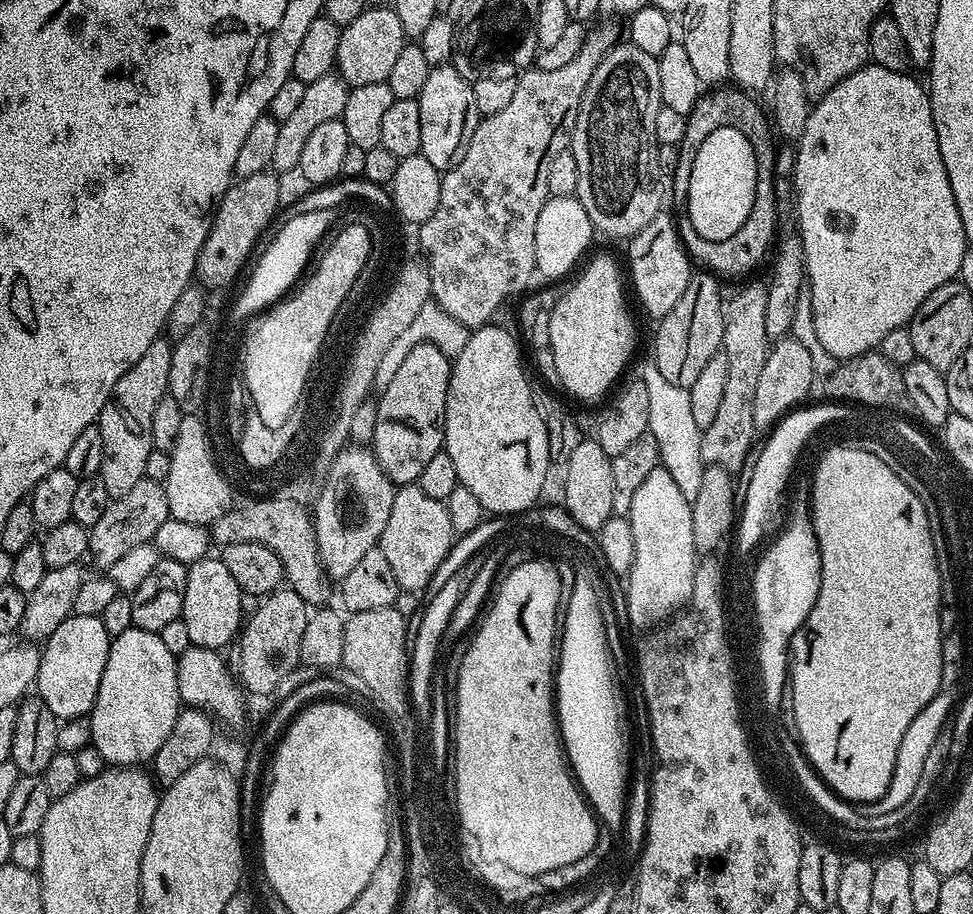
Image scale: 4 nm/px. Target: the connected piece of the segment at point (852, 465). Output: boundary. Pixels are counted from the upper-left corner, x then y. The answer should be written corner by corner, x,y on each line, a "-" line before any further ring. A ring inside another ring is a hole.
846,447
829,448
824,452
820,465
816,468
816,477
810,487
810,511
812,514
812,532
816,536
820,558
820,589
818,598
804,620
804,626
792,636
790,647
790,675
792,674
792,716
796,719
795,735
803,747
812,767
820,773
821,779
829,788
849,802
871,802
880,800
890,786
894,774
894,758
898,758
898,745
902,743
902,734
910,730
910,722
918,718
918,710
938,694
942,682
942,646
945,633
940,632
942,603
940,593
939,563
936,560
934,544
931,541
930,522
923,501
882,458
866,454
863,450
849,450

